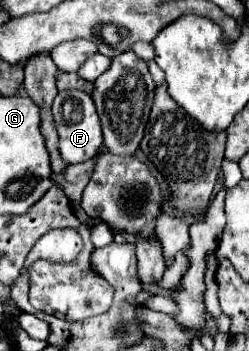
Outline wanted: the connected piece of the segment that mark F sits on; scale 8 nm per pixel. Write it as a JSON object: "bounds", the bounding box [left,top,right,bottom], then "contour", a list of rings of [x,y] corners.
{"bounds":[53,91,103,163],"contour":[[[59,91],[53,101],[53,119],[59,133],[59,151],[67,163],[81,163],[97,155],[103,145],[103,133],[99,127],[99,117],[91,95],[85,91]]]}

